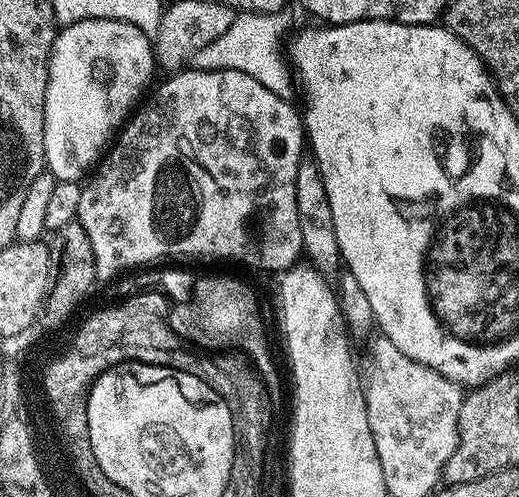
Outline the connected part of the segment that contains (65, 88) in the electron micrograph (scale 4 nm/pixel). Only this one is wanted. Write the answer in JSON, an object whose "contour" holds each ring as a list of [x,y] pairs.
{"contour":[[[95,17],[63,26],[57,32],[52,44],[52,54],[48,57],[42,130],[44,165],[57,181],[80,181],[103,158],[114,134],[127,122],[138,102],[145,96],[144,88],[152,77],[152,65],[154,66],[153,42],[149,34],[134,27],[134,23],[126,23],[113,17]]]}

